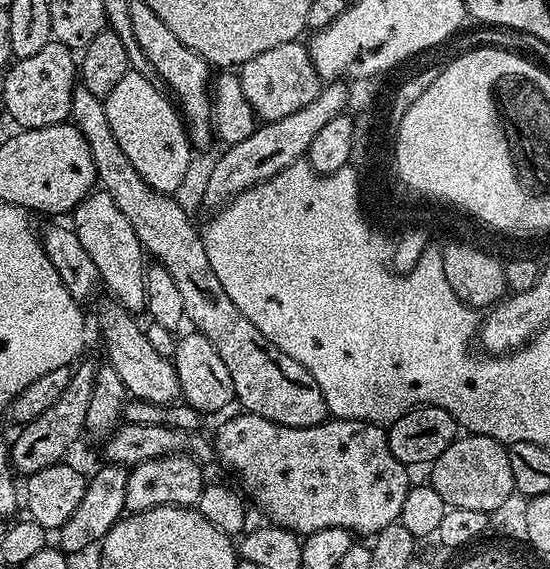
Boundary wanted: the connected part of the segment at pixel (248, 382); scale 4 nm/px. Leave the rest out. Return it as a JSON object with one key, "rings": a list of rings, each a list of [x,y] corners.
{"rings":[[[79,85],[73,91],[71,122],[83,133],[91,149],[100,190],[107,192],[111,201],[115,201],[115,205],[119,205],[120,211],[127,217],[127,221],[131,221],[131,229],[135,229],[135,237],[139,237],[146,252],[152,258],[154,255],[157,258],[154,260],[160,266],[165,267],[167,273],[171,273],[171,277],[175,280],[175,286],[179,288],[179,293],[183,297],[185,319],[188,322],[193,322],[192,330],[196,334],[207,337],[207,341],[211,341],[211,345],[215,345],[215,353],[219,353],[223,365],[227,365],[227,370],[231,373],[231,385],[236,402],[238,404],[241,402],[245,406],[242,408],[248,414],[258,415],[267,421],[275,421],[284,427],[314,427],[326,422],[330,418],[329,406],[325,400],[325,394],[319,389],[317,379],[311,377],[311,373],[307,369],[303,369],[303,365],[299,365],[299,361],[295,361],[295,357],[287,357],[287,353],[283,353],[278,347],[271,345],[271,341],[267,341],[267,337],[263,337],[263,333],[259,333],[259,329],[255,329],[255,325],[251,325],[251,321],[247,321],[247,317],[239,309],[239,305],[235,305],[235,301],[231,301],[231,297],[227,297],[227,289],[223,289],[223,285],[219,285],[219,277],[215,277],[215,269],[211,269],[211,261],[207,261],[205,240],[199,227],[193,224],[192,217],[173,200],[176,198],[172,194],[151,189],[151,185],[147,185],[147,181],[143,181],[143,177],[139,177],[139,173],[135,173],[135,165],[131,165],[131,161],[127,161],[127,153],[123,153],[123,149],[119,149],[119,141],[115,141],[115,133],[111,133],[111,125],[107,122],[105,101],[95,97],[95,93],[91,93],[91,89]]]}

